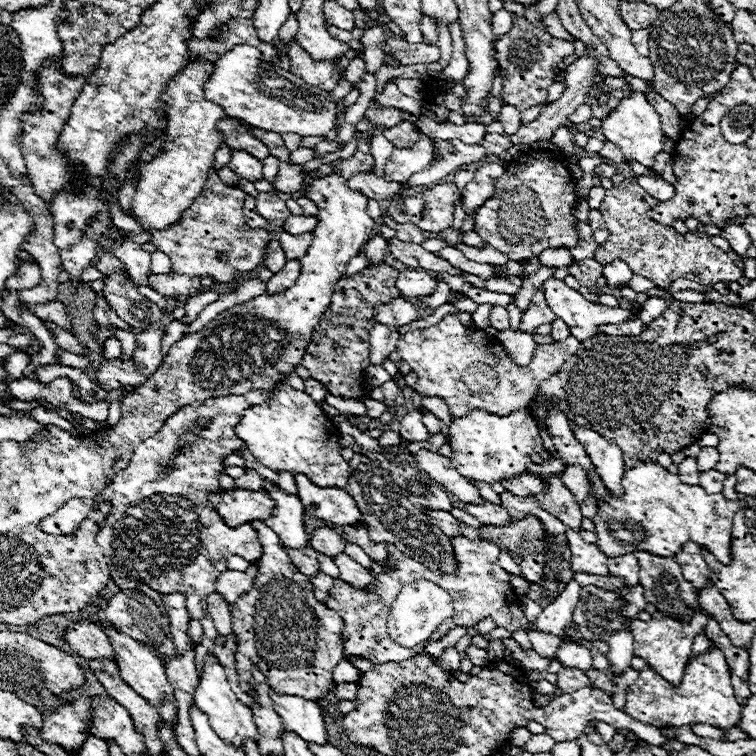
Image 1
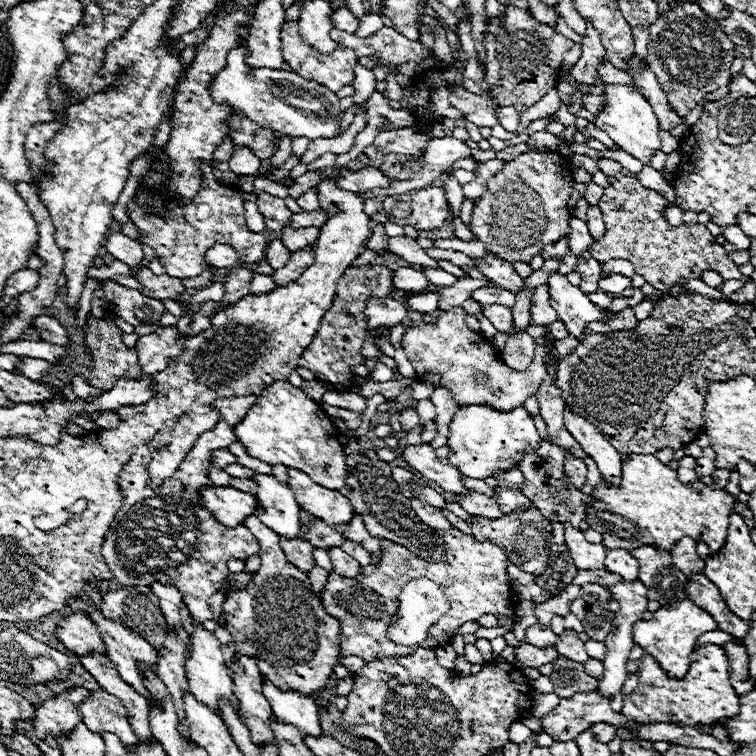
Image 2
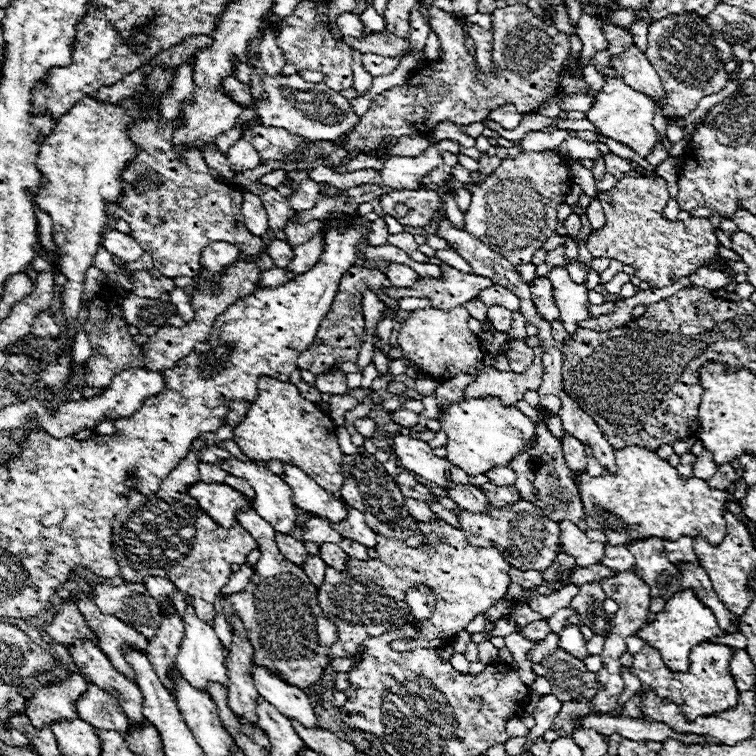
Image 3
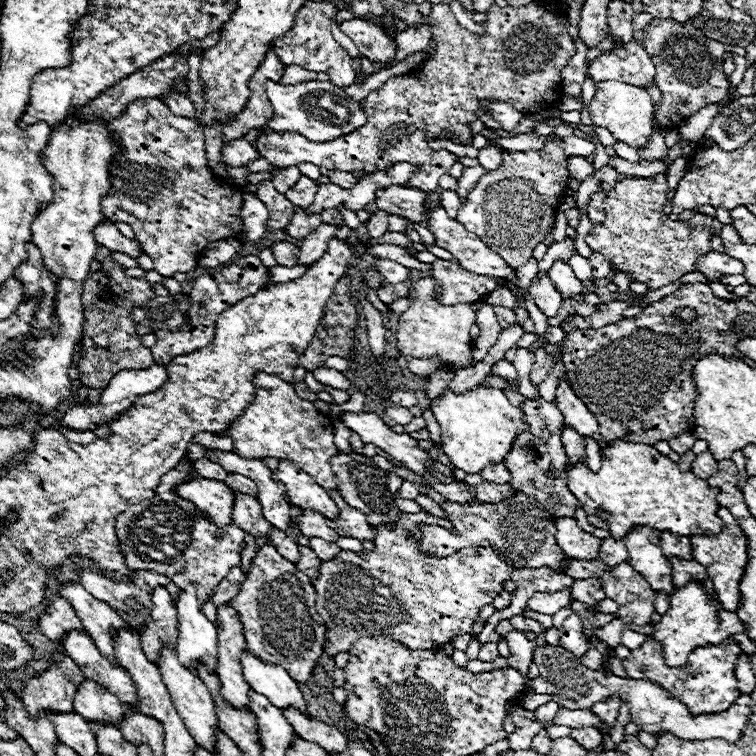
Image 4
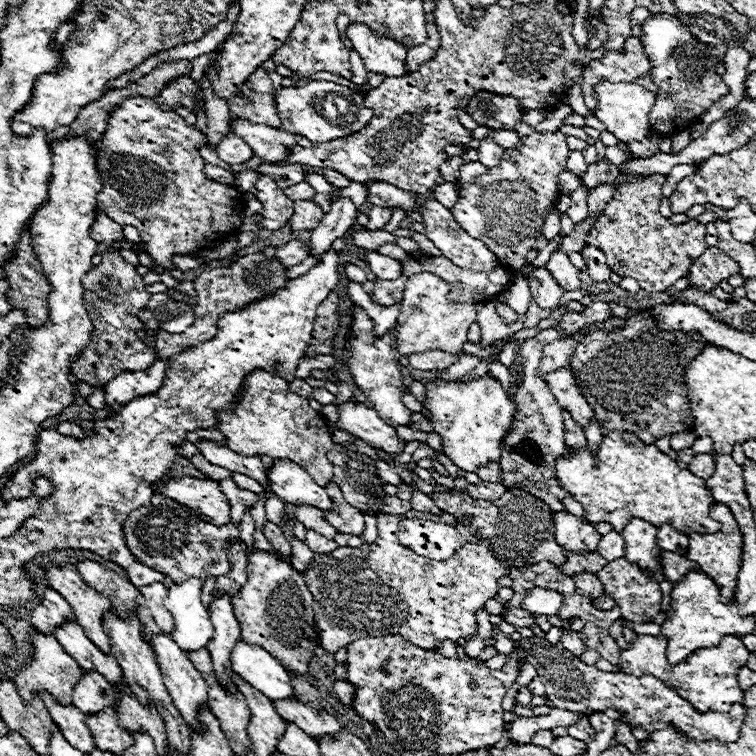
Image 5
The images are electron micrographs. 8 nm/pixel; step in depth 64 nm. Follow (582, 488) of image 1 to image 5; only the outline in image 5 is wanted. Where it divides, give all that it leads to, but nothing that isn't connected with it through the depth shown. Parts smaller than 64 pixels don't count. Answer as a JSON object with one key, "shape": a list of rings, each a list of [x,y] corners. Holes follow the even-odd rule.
{"shape":[[[564,410],[562,412],[564,416],[564,440],[566,440],[566,446],[568,450],[580,450],[580,448],[586,448],[586,436],[584,436],[584,430],[570,418],[570,414]]]}

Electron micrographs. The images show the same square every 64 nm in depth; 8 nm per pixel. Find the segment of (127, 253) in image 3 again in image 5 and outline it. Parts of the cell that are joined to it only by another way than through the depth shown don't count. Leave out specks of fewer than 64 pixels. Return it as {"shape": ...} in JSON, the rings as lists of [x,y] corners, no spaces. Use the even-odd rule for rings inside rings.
{"shape":[[[98,212],[96,222],[92,224],[92,238],[96,242],[104,242],[104,244],[112,244],[116,240],[124,242],[124,234],[122,234],[122,226],[116,224],[114,220],[110,220],[104,212]]]}

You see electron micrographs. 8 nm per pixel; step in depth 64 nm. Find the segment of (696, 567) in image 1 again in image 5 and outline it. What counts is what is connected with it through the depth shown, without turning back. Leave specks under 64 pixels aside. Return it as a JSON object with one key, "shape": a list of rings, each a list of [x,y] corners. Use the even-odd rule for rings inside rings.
{"shape":[[[668,524],[658,526],[658,548],[666,550],[666,552],[680,552],[682,556],[686,556],[688,552],[688,536],[682,532],[672,530]]]}

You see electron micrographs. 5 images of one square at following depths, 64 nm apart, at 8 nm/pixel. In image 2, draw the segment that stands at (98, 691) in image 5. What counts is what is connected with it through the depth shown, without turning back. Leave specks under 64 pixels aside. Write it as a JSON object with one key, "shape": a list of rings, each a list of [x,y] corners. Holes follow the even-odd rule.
{"shape":[[[90,692],[90,696],[86,698],[86,702],[80,706],[82,712],[82,722],[88,726],[88,730],[102,734],[102,732],[112,732],[116,736],[120,736],[120,742],[126,748],[132,748],[136,744],[140,744],[140,738],[134,734],[128,716],[126,716],[126,708],[122,706],[122,702],[108,694],[108,692]]]}

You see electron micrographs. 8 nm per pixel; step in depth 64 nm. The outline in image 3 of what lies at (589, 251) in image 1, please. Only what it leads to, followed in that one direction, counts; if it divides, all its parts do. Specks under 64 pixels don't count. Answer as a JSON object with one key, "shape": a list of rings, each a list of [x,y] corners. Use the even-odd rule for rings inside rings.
{"shape":[[[570,214],[568,218],[566,218],[566,232],[568,232],[568,236],[578,244],[578,232],[582,230],[582,222],[580,222],[580,218],[576,216],[576,214]]]}

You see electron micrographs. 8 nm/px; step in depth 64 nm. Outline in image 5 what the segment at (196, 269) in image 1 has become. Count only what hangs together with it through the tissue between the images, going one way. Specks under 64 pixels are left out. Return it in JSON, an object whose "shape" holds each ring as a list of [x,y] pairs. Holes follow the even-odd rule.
{"shape":[[[126,98],[116,108],[116,112],[112,112],[100,144],[102,152],[98,154],[98,170],[102,174],[104,188],[98,194],[98,204],[110,208],[104,212],[118,224],[134,226],[140,232],[142,244],[152,256],[154,264],[166,272],[176,270],[172,264],[174,254],[186,256],[190,252],[208,248],[214,240],[220,240],[226,234],[234,234],[242,226],[244,194],[234,186],[214,182],[204,174],[204,158],[200,156],[198,146],[206,144],[206,136],[196,126],[186,124],[186,120],[176,112],[162,110],[152,98]]]}

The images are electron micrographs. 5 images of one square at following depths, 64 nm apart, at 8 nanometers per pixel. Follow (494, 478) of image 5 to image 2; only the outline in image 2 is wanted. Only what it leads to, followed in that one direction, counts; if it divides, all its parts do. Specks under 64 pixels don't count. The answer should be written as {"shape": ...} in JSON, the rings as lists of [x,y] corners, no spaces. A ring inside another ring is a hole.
{"shape":[[[510,470],[510,472],[498,472],[494,476],[502,488],[512,488],[520,490],[520,484],[524,482],[524,474],[520,470]]]}

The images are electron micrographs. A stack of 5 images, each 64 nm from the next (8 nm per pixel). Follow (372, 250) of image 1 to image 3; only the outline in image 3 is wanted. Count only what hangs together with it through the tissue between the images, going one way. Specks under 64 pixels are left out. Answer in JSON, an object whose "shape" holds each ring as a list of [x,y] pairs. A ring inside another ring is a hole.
{"shape":[[[378,218],[370,224],[370,232],[366,236],[368,244],[370,246],[384,246],[386,244],[386,238],[388,238],[388,230],[386,230],[386,222],[384,218]]]}

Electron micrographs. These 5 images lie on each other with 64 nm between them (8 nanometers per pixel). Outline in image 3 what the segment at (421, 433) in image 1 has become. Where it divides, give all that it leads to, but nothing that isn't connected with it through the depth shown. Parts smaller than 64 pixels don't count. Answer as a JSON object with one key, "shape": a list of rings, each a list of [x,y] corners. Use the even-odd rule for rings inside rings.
{"shape":[[[396,410],[392,414],[392,420],[396,424],[400,424],[402,428],[412,428],[416,422],[418,422],[418,414],[412,412],[412,410]]]}

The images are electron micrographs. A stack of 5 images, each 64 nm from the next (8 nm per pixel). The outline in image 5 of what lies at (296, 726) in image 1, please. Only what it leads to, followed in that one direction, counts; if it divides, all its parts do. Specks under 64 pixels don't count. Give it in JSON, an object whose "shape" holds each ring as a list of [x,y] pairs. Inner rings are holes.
{"shape":[[[240,640],[232,652],[232,666],[242,680],[260,688],[272,702],[294,696],[288,670],[262,648]]]}

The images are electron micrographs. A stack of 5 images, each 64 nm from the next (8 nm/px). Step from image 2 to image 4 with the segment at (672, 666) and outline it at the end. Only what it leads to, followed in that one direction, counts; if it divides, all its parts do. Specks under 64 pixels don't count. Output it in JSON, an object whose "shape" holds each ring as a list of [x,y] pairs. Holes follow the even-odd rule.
{"shape":[[[690,582],[684,588],[676,588],[674,594],[670,596],[670,608],[668,612],[660,618],[658,624],[654,624],[654,632],[650,634],[652,640],[660,642],[664,648],[664,662],[668,666],[684,666],[688,662],[688,654],[706,644],[720,644],[732,634],[744,632],[742,622],[734,612],[720,610],[716,612],[716,606],[708,602],[708,596],[704,594],[702,586],[698,582]]]}

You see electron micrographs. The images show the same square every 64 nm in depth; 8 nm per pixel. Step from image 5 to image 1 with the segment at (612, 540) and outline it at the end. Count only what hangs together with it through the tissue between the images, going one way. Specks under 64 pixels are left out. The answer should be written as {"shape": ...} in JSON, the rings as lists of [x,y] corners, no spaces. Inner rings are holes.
{"shape":[[[626,554],[626,556],[620,556],[620,558],[608,558],[606,564],[608,564],[610,574],[624,578],[628,586],[636,586],[640,582],[638,580],[640,564],[638,564],[638,560],[636,560],[634,554]]]}

